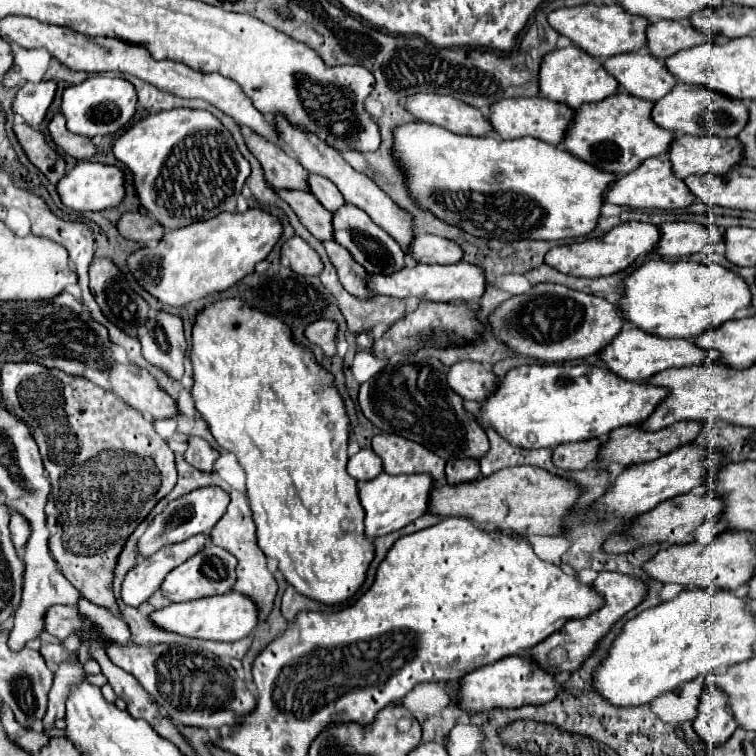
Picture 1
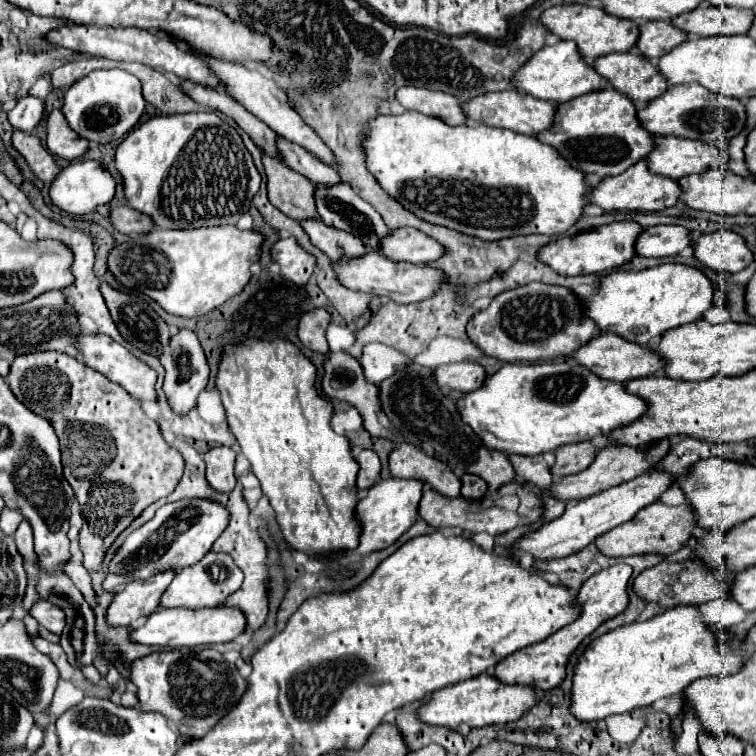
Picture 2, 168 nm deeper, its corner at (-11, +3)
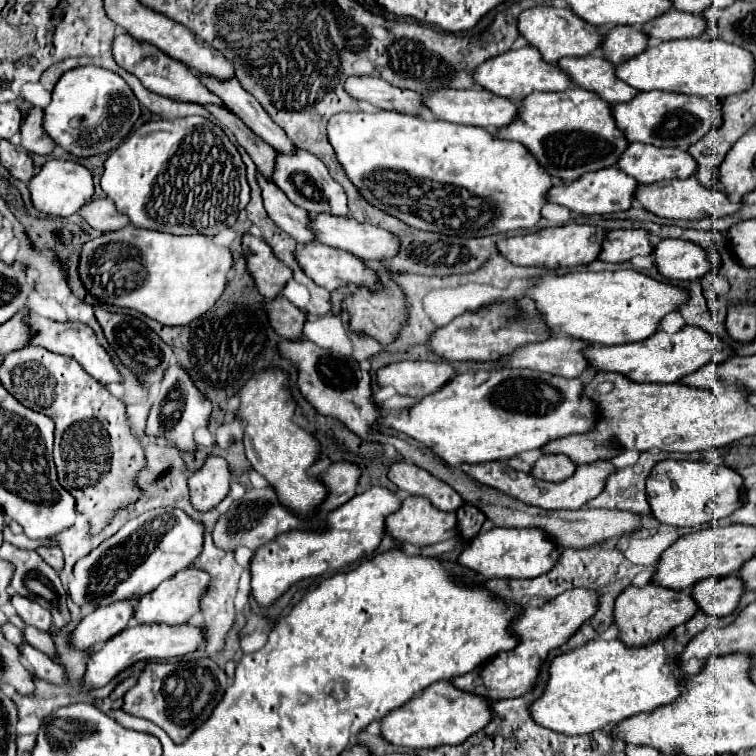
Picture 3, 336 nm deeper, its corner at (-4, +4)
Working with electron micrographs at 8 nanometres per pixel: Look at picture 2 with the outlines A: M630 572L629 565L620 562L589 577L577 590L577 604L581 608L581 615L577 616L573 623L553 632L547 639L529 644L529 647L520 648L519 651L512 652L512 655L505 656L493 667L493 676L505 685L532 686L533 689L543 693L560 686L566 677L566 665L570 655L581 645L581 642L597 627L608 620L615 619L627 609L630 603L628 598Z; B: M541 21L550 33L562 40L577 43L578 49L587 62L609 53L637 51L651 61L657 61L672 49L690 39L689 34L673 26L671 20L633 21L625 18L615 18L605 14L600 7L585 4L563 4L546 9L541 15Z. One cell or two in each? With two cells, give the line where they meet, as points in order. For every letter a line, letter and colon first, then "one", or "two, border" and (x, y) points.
A: one
B: two, border (639, 21), (635, 42), (636, 50)

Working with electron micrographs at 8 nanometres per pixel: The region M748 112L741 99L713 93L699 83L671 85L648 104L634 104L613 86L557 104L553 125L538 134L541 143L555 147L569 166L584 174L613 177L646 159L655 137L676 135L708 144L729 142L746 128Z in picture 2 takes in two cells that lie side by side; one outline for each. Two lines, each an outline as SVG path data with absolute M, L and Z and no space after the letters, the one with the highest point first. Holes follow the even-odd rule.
M693 82L669 86L657 99L640 105L637 118L641 127L654 137L676 135L677 138L717 144L729 142L746 128L748 112L743 100L724 97Z
M610 85L607 89L581 95L568 103L557 104L553 125L539 133L537 139L555 147L557 154L576 170L613 177L646 159L654 148L655 137L646 132L638 121L638 107Z

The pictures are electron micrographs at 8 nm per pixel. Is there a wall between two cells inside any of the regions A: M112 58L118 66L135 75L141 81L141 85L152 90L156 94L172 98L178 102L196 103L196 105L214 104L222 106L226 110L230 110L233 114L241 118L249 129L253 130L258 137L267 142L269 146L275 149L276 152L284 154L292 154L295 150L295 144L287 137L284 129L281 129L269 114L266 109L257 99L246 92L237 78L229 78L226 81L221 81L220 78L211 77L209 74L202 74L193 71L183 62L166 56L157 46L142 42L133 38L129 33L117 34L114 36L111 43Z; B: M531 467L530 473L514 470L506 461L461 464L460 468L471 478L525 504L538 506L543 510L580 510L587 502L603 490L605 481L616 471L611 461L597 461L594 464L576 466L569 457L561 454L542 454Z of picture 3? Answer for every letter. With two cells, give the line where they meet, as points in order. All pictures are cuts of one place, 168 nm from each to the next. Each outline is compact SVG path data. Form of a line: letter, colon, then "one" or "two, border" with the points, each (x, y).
A: two, border (197, 72), (195, 74), (198, 80), (220, 100), (222, 105)
B: two, border (576, 466), (571, 475), (558, 482), (538, 479), (529, 474)

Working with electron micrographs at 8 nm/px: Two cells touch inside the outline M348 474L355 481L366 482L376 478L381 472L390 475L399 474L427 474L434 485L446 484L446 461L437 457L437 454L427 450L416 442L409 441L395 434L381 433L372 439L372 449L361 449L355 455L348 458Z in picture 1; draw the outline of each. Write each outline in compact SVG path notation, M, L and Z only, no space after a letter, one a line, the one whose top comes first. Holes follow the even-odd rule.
M381 433L372 439L372 449L387 474L427 474L434 485L446 484L446 461L416 442Z
M361 449L348 458L347 470L348 474L358 482L366 482L383 472L382 462L374 455L373 449Z

